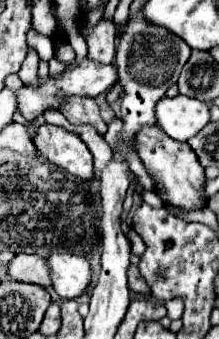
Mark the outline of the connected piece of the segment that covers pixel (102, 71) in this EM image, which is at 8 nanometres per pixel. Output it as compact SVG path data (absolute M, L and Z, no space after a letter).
M89 58L81 60L73 70L65 70L61 74L55 76L47 76L47 78L39 78L39 86L21 86L17 90L17 110L21 112L21 116L27 122L37 120L39 116L43 116L45 110L61 110L63 104L71 98L71 96L83 96L83 98L97 98L101 92L107 92L113 84L117 82L117 74L115 74L115 66L109 64L99 64L93 62Z

